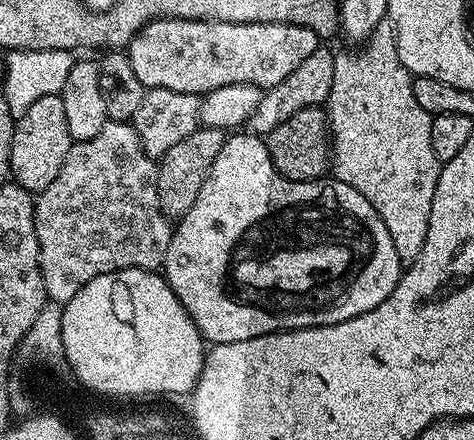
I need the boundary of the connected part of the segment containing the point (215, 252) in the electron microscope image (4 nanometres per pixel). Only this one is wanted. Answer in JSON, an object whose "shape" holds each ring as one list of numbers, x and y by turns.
{"shape":[[235,131,228,136,226,143,221,147,221,155,213,159,213,167,209,167,209,175,205,175,201,195,197,195,193,207,189,207,189,211,178,218,177,224,172,228,169,251,165,251,161,270,169,287,173,287,173,295,181,299,181,307,189,311,204,342,211,345,241,343,241,339,258,340,261,335,281,333,288,329,336,325,357,315,365,315,365,311,373,311,373,307,389,299,393,287,397,287,401,272,401,262,397,255,397,247,393,247,393,235,389,235,389,227,385,227,381,215,377,215,373,203,369,203,369,199,365,199,361,191,353,191,349,183,341,183,334,179,325,180,290,181,278,173,277,167,270,159,267,142,262,136,250,131]]}

